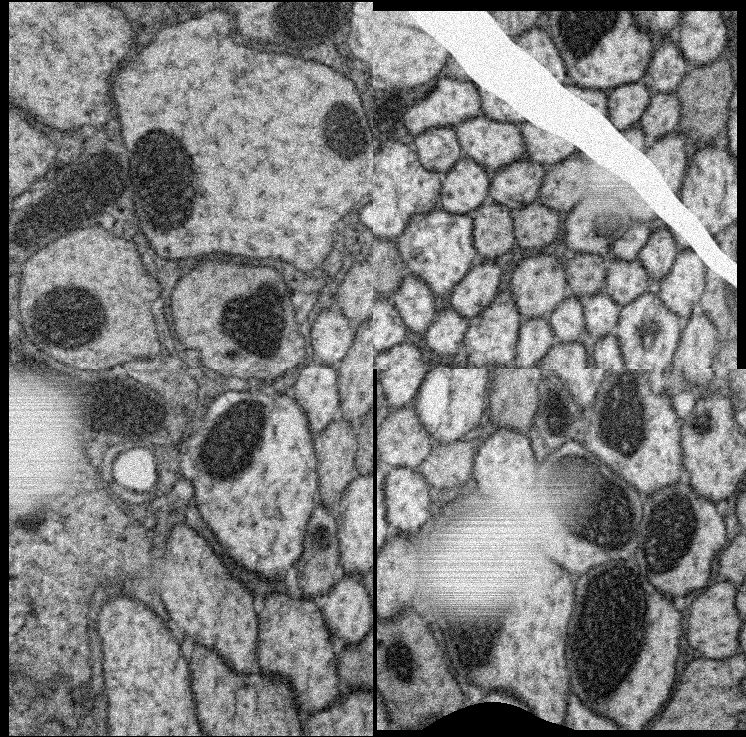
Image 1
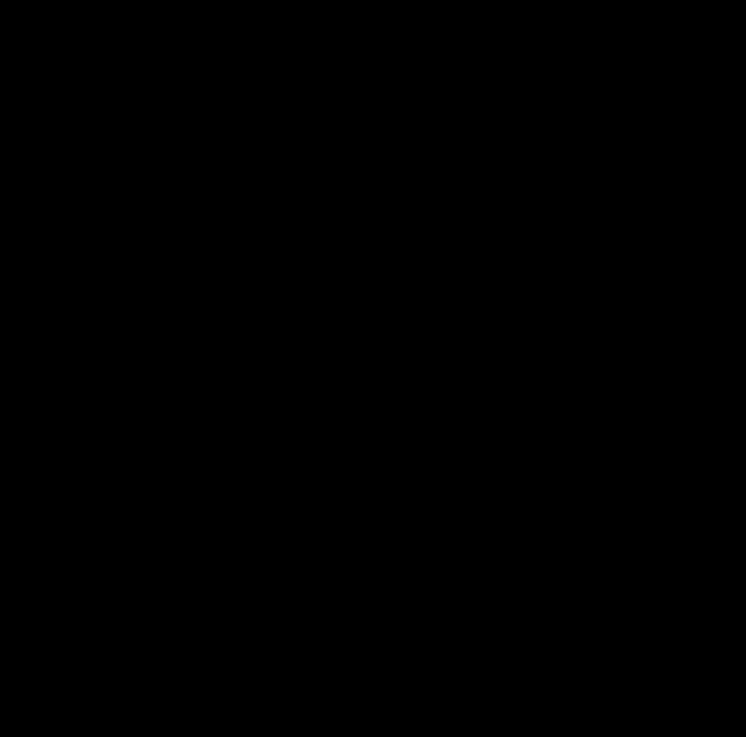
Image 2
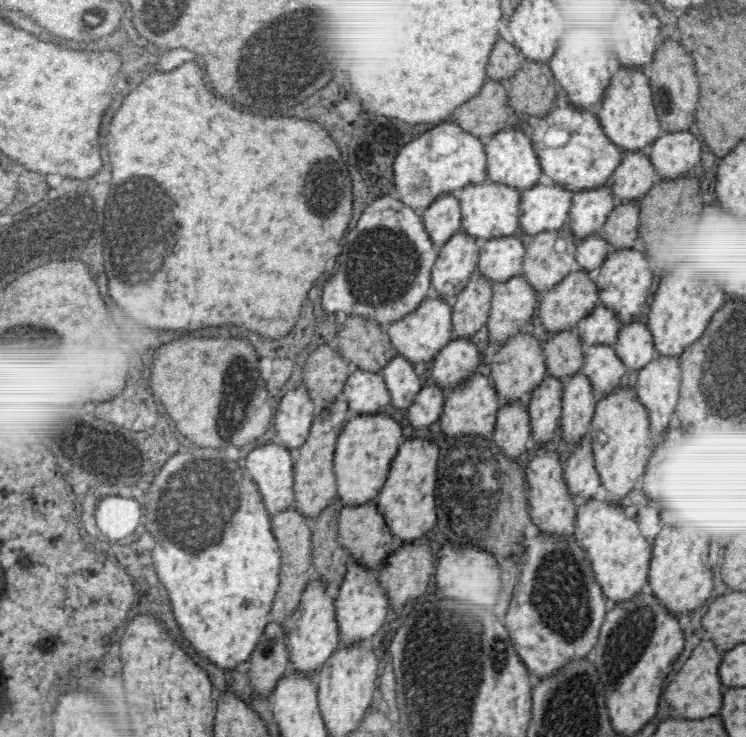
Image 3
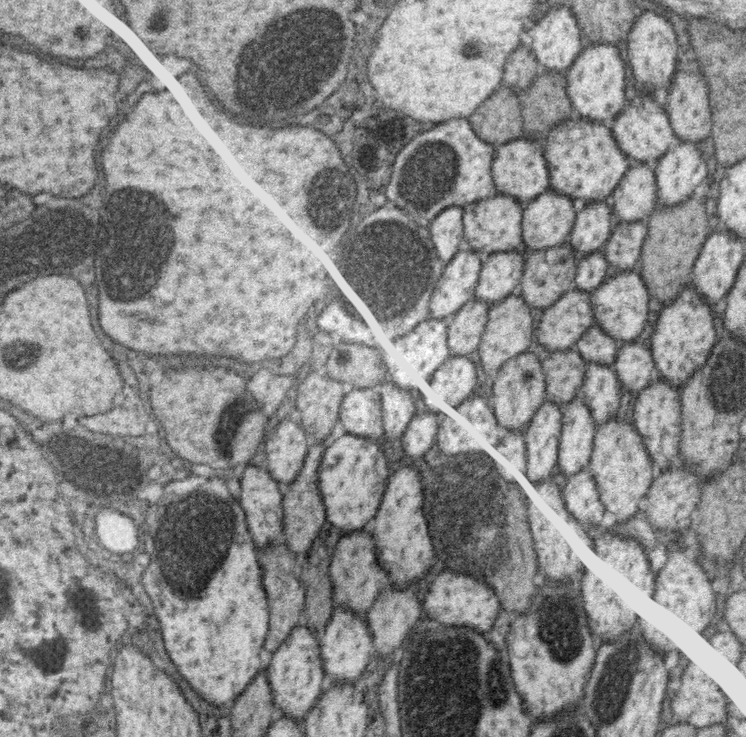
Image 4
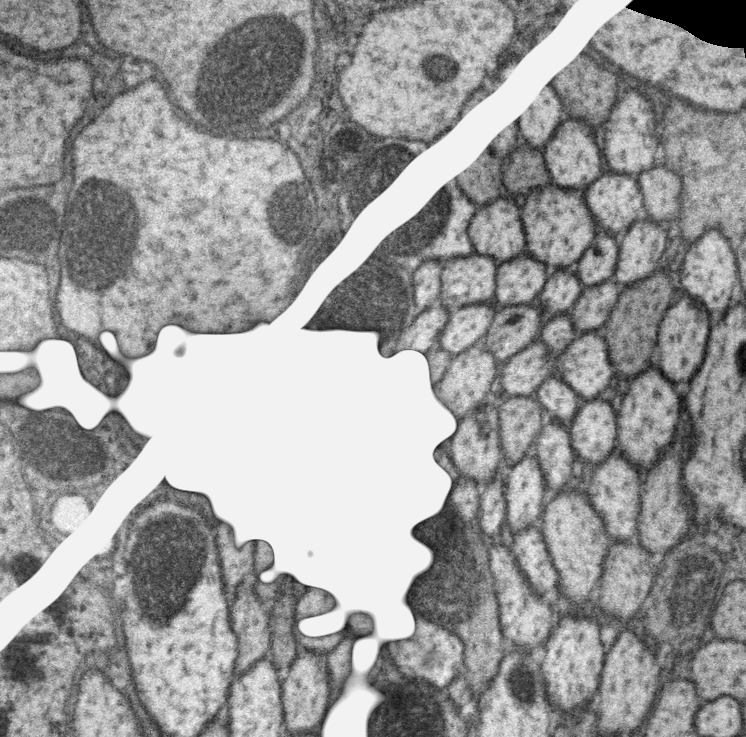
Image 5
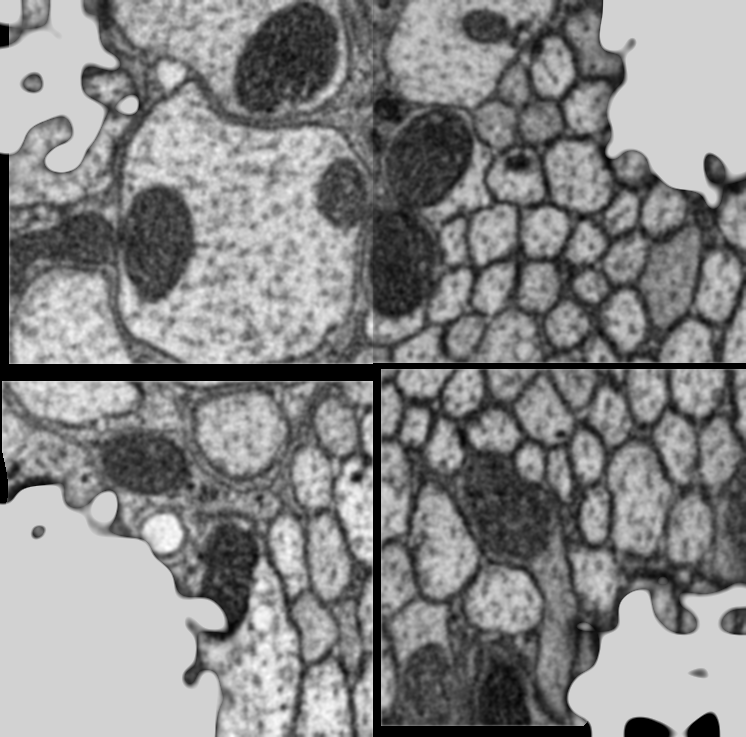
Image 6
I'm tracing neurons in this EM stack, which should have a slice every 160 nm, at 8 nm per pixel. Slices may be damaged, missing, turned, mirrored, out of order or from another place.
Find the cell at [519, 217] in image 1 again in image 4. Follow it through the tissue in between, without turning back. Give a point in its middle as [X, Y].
[509, 330]

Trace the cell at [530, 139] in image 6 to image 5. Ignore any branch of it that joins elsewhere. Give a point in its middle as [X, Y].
[525, 171]

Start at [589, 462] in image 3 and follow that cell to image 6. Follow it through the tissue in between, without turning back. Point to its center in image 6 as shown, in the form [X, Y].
[594, 521]

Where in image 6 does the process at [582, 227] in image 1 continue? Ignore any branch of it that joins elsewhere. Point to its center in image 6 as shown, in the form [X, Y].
[567, 326]

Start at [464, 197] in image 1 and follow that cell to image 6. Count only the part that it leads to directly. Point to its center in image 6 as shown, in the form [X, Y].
[451, 299]

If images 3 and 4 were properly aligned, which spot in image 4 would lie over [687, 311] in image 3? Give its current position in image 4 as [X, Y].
[690, 308]

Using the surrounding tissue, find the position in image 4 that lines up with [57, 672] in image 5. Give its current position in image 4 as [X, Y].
[94, 676]

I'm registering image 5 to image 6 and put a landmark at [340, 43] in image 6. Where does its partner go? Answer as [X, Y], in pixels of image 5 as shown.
[299, 72]

